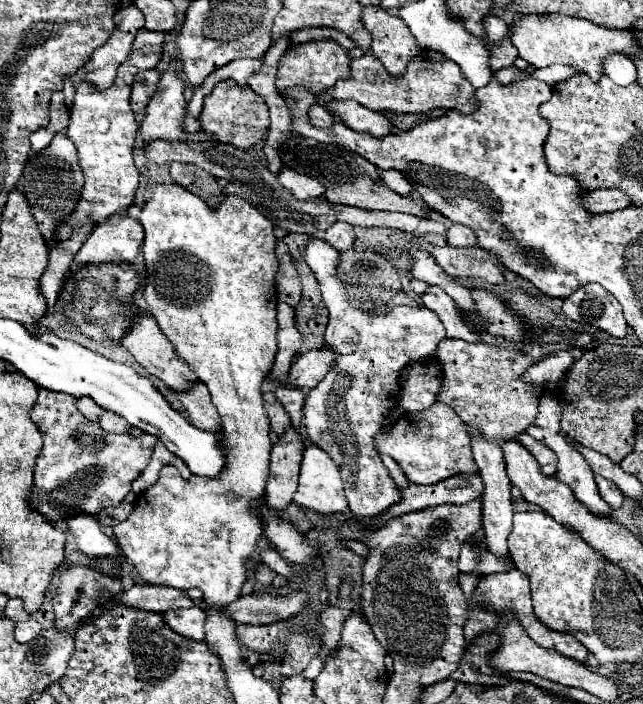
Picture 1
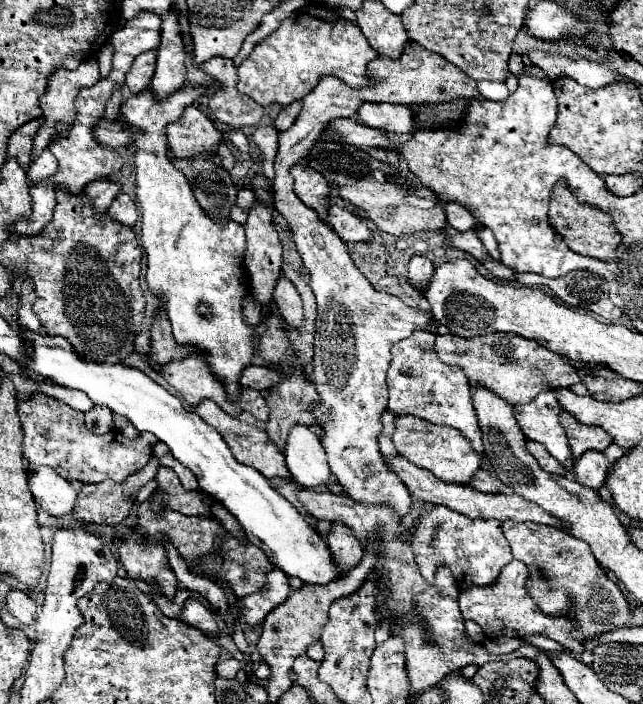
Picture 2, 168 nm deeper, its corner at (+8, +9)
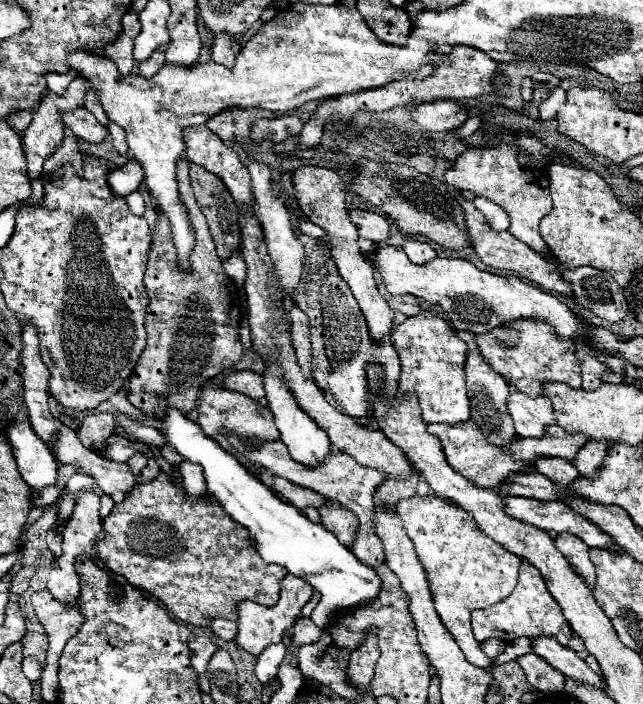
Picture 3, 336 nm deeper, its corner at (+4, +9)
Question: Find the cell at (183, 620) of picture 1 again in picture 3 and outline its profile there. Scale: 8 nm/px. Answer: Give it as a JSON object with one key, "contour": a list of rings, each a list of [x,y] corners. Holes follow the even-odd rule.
{"contour":[[[211,619],[211,629],[223,641],[233,641],[235,631],[237,631],[237,623],[229,621],[229,619]]]}

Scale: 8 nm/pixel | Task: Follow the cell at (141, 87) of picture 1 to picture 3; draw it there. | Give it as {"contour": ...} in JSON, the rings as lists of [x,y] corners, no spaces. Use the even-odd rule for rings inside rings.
{"contour":[[[157,49],[149,59],[145,59],[139,65],[139,75],[145,77],[145,79],[149,79],[149,77],[153,77],[163,67],[163,63],[165,63],[165,51],[163,49]]]}

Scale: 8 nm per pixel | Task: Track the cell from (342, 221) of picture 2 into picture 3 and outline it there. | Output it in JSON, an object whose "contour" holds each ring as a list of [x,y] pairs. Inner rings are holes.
{"contour":[[[349,211],[351,221],[357,225],[359,229],[359,237],[371,239],[371,241],[385,241],[389,235],[389,221],[387,217],[373,213],[373,211]]]}

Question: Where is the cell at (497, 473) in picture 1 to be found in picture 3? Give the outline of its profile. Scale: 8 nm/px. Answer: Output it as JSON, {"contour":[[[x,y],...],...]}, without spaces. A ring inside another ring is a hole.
{"contour":[[[435,313],[407,317],[393,331],[393,347],[401,359],[399,395],[415,393],[425,423],[461,423],[471,419],[469,397],[465,389],[467,343],[457,339],[455,331]]]}

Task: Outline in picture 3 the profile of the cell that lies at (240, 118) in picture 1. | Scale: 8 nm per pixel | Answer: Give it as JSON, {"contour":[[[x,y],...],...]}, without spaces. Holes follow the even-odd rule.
{"contour":[[[217,35],[215,43],[211,47],[211,57],[215,63],[221,63],[231,69],[235,65],[239,51],[241,51],[239,43],[233,43],[233,39],[229,39],[229,35]]]}

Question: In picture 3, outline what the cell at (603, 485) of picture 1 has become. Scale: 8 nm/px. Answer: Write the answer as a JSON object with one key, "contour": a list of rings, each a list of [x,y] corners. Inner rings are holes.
{"contour":[[[589,441],[573,459],[575,467],[579,469],[579,473],[583,477],[593,477],[597,473],[597,469],[601,467],[601,463],[605,461],[609,451],[609,445],[605,441]]]}

